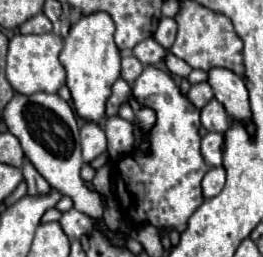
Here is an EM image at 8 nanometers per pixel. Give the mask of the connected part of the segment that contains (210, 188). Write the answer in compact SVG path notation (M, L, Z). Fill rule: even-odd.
M213 167L207 171L207 175L203 177L203 197L211 199L215 197L225 185L225 169L223 167Z

